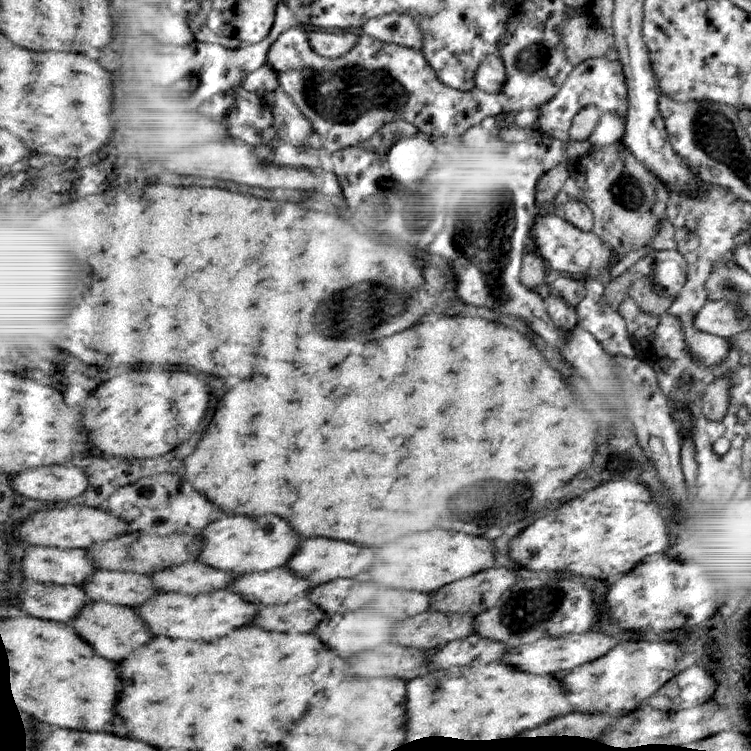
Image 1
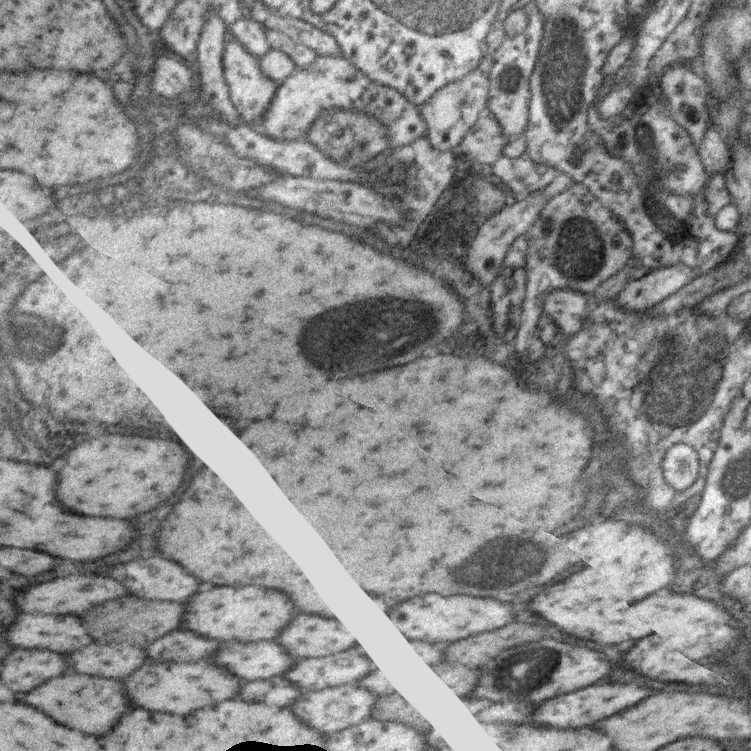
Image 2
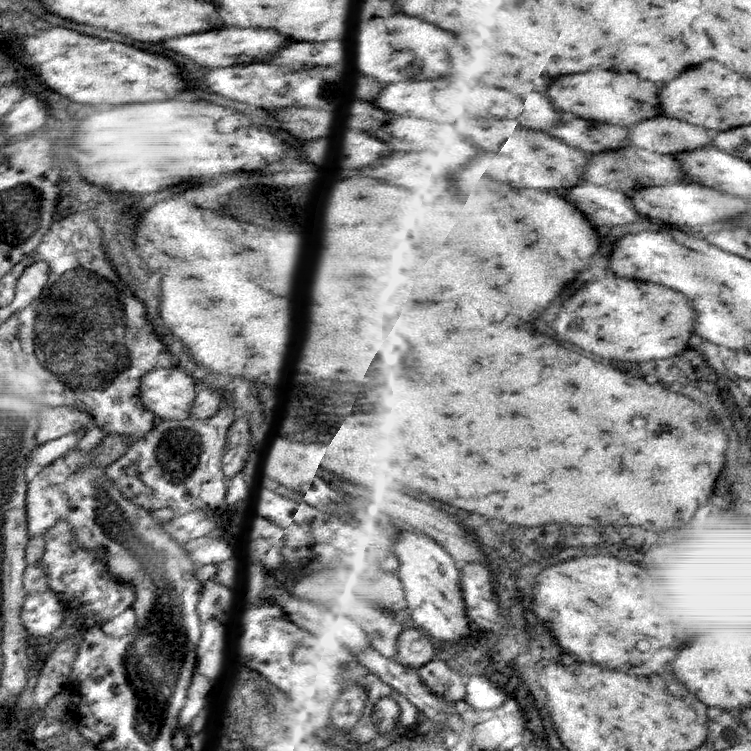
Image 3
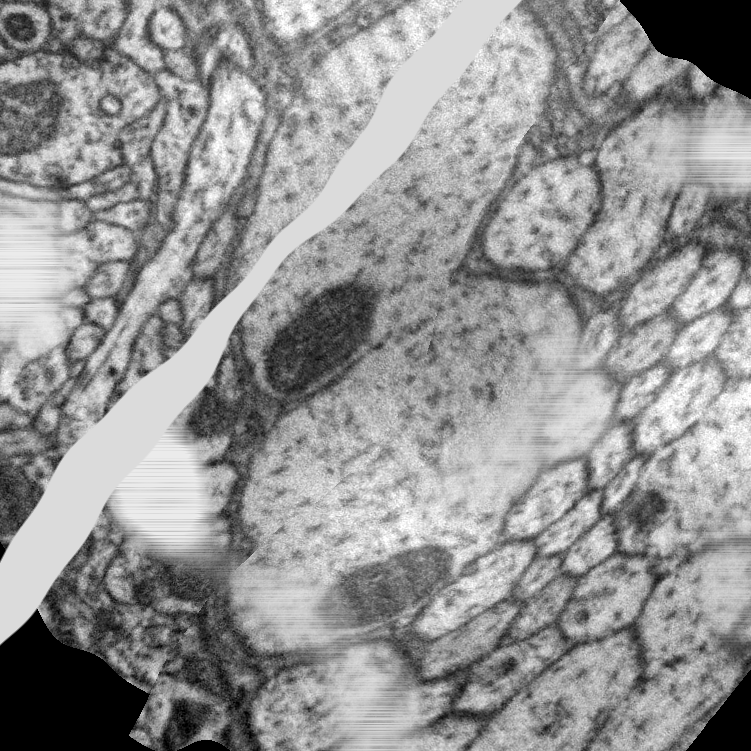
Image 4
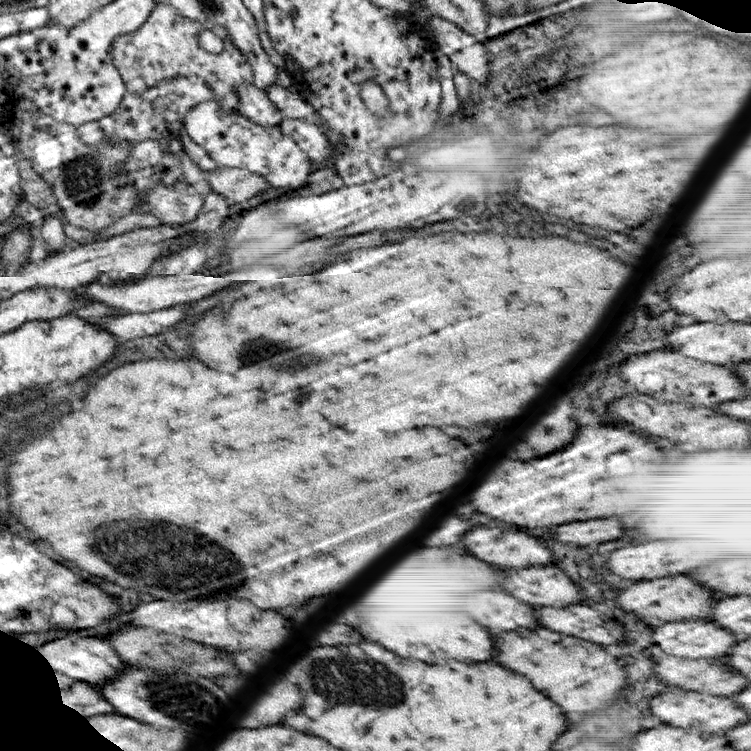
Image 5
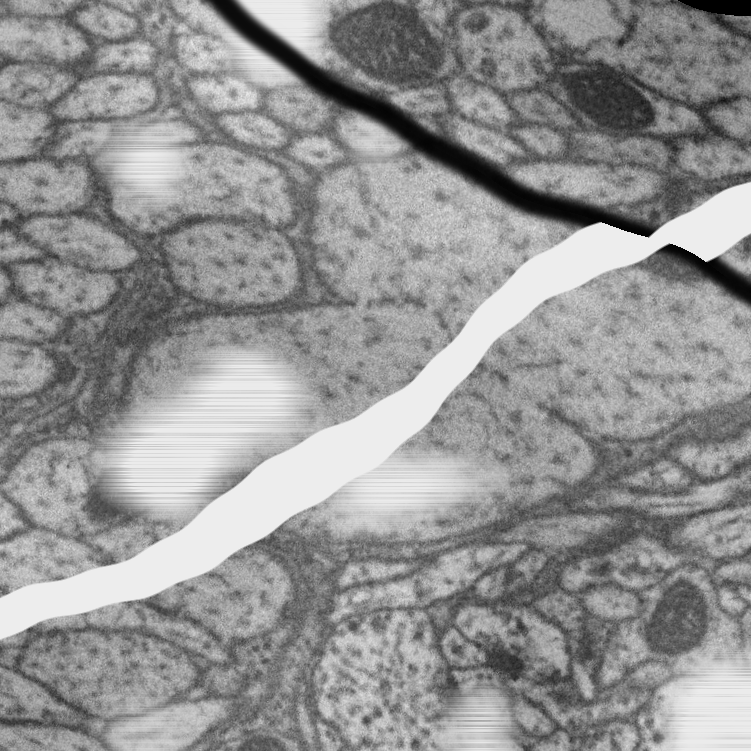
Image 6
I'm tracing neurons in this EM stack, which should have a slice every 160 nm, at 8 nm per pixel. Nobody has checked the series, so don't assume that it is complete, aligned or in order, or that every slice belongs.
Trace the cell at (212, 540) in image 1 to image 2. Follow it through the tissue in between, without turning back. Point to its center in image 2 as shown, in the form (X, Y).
(220, 614)

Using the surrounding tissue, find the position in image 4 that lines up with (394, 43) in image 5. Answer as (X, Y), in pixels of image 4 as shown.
(87, 87)

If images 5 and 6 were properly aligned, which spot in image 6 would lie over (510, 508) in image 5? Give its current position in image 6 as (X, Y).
(217, 164)

